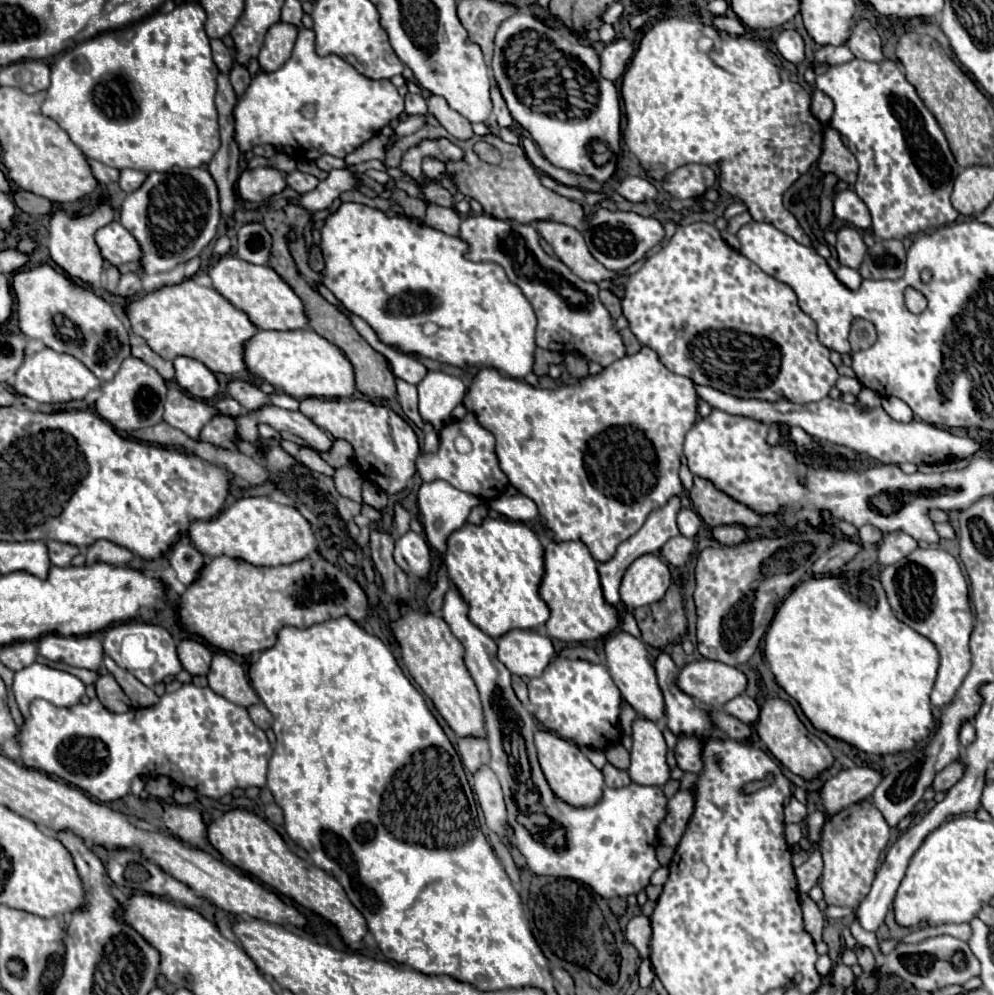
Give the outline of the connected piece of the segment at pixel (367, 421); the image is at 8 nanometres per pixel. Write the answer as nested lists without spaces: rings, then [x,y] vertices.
[[[307,397],[301,401],[301,409],[319,409],[321,419],[333,419],[333,437],[335,439],[347,439],[355,447],[355,461],[361,467],[361,475],[369,479],[371,483],[379,485],[383,491],[389,495],[399,493],[407,481],[415,475],[415,459],[419,455],[419,439],[413,431],[413,427],[399,417],[393,409],[385,405],[375,405],[365,399],[317,399],[317,397]]]

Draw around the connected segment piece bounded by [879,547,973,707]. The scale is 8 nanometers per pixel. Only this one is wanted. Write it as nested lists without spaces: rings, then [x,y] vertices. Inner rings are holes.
[[[917,547],[915,553],[909,553],[895,565],[887,565],[879,573],[879,583],[887,593],[893,613],[937,647],[941,665],[931,691],[931,703],[935,707],[949,705],[971,669],[969,637],[973,631],[973,613],[969,605],[969,587],[957,559],[943,549]]]

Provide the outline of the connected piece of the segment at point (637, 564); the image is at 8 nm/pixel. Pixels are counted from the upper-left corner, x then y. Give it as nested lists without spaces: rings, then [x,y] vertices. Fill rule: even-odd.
[[[647,553],[637,557],[621,579],[621,601],[627,609],[651,605],[661,601],[667,587],[671,585],[671,573],[667,563],[659,555]]]

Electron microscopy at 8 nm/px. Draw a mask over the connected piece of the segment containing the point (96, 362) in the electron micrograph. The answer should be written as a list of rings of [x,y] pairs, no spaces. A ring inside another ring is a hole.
[[[45,263],[27,265],[13,275],[11,291],[15,295],[15,315],[21,333],[57,353],[73,355],[97,379],[111,381],[123,359],[131,355],[129,333],[113,307],[89,287],[69,279],[63,271]]]

